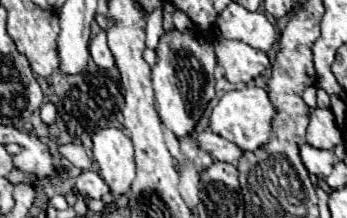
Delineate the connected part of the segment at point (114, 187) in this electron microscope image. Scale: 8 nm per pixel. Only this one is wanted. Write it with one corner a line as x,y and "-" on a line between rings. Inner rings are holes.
114,127
100,129
92,137
94,159
100,167
100,177
108,183
114,197
130,191
136,177
134,173
134,149
130,137

